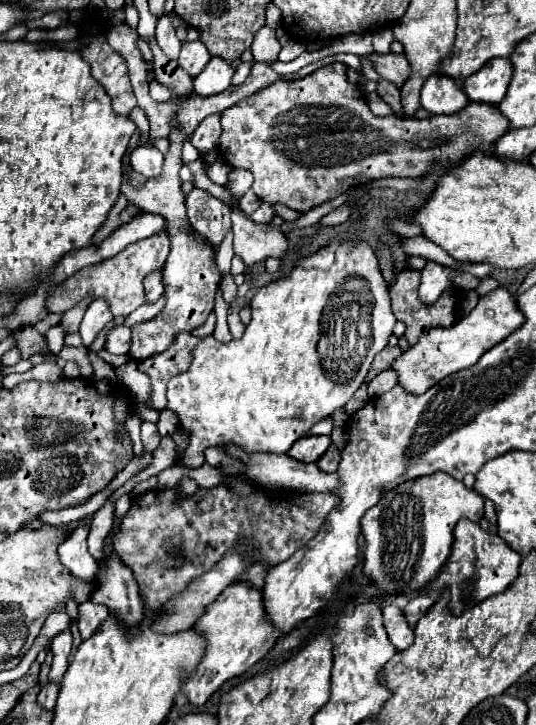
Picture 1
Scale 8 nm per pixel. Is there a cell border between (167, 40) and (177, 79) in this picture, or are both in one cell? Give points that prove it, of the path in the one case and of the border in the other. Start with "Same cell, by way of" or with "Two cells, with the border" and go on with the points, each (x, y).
Two cells, with the border (155, 36), (158, 46), (160, 46), (162, 52), (164, 52), (164, 54), (166, 54), (168, 58), (171, 58), (172, 60), (177, 60)

